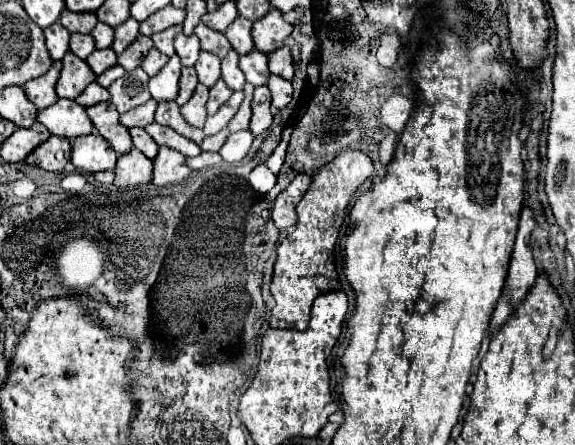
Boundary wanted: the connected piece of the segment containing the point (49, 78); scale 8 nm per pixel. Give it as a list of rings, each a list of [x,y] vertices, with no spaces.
[[[56,60],[56,62],[52,64],[52,68],[50,68],[44,76],[34,78],[34,80],[30,80],[30,82],[24,84],[26,98],[28,98],[38,110],[48,108],[48,106],[52,106],[52,104],[58,100],[58,96],[56,96],[56,80],[58,80],[60,70],[62,70],[62,62]]]

